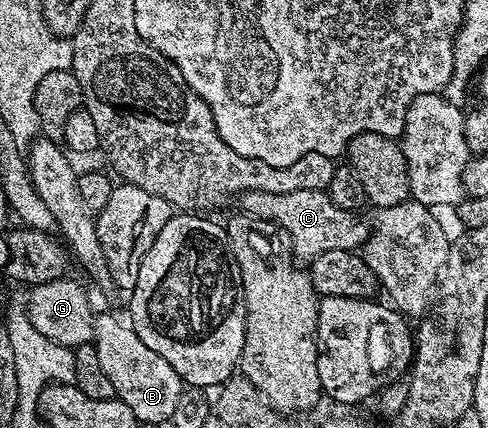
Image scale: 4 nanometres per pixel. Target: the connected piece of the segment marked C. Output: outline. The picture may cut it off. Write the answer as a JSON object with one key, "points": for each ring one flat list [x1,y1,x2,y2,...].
{"points":[[244,191,238,196,237,202,239,202,238,210,242,212,242,214,252,215,253,217,257,217,261,221,269,221,273,225,277,225,281,229,285,229,285,233,288,235,288,237,291,238,291,245,294,254,298,256,300,260,304,259,303,261,313,260,321,253,325,253,326,251,332,251,333,249,358,252,360,248,362,248,363,244,367,242,367,236,369,234,368,220,366,218,363,220,361,217,362,214,353,211,346,211,345,209,341,209,337,205,333,205,333,201,331,200,330,195,328,195,326,191,294,191,293,193,267,193,265,191]]}

